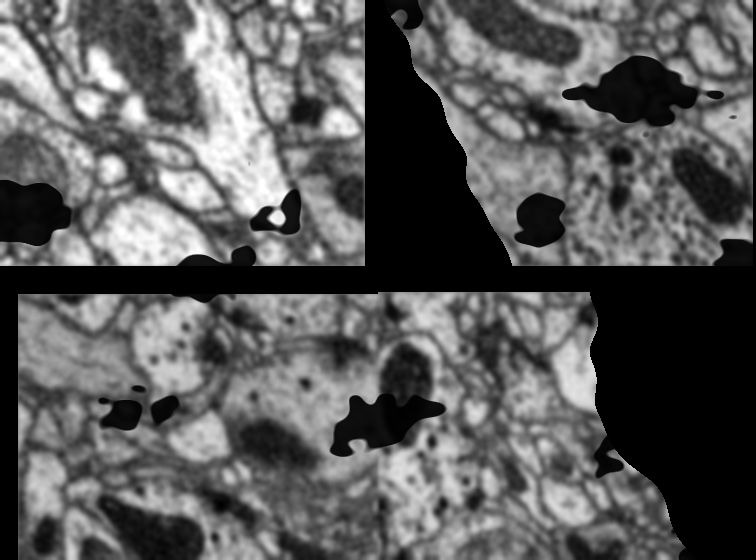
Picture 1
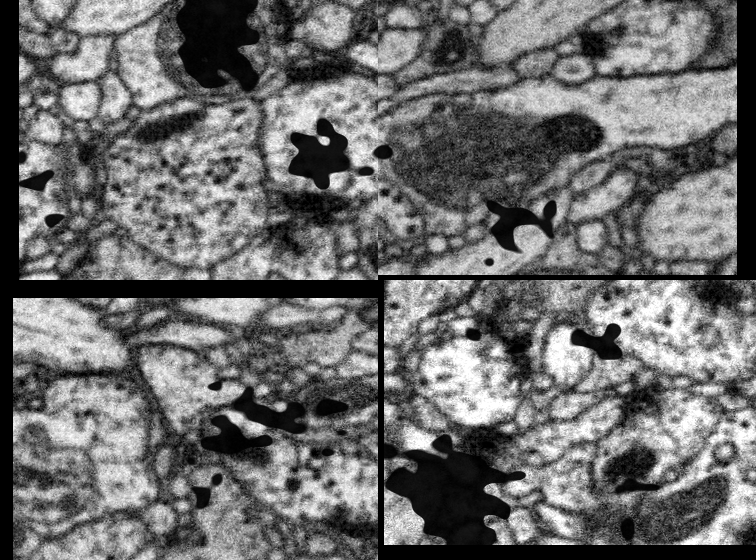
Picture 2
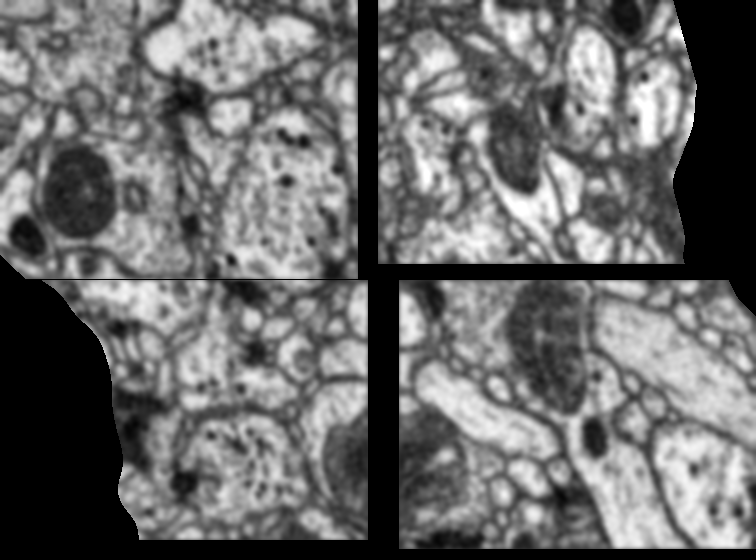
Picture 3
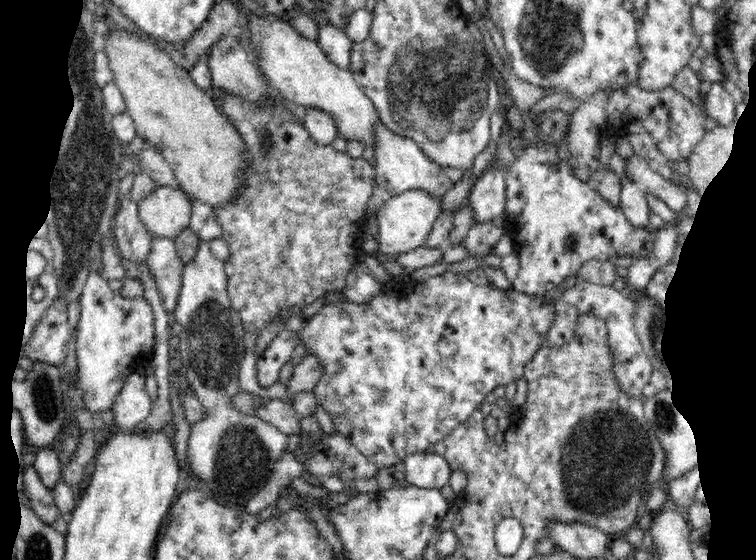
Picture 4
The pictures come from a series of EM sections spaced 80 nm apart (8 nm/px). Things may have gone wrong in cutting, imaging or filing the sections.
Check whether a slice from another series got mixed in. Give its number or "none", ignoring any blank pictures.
none

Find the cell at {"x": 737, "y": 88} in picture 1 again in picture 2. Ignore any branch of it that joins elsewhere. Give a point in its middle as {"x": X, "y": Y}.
{"x": 116, "y": 99}

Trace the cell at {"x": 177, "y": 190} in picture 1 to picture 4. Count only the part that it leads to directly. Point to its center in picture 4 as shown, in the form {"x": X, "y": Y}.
{"x": 335, "y": 42}

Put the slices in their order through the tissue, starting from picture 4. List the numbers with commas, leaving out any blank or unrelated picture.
4, 3, 2, 1

